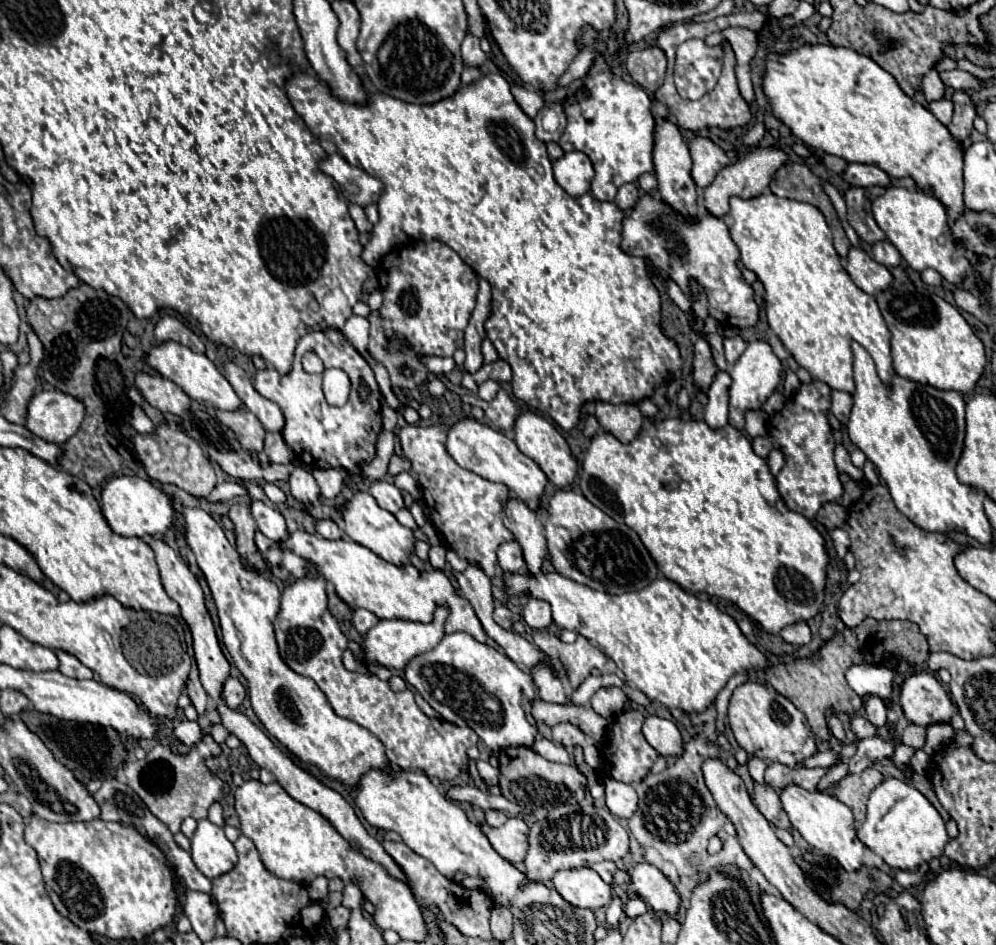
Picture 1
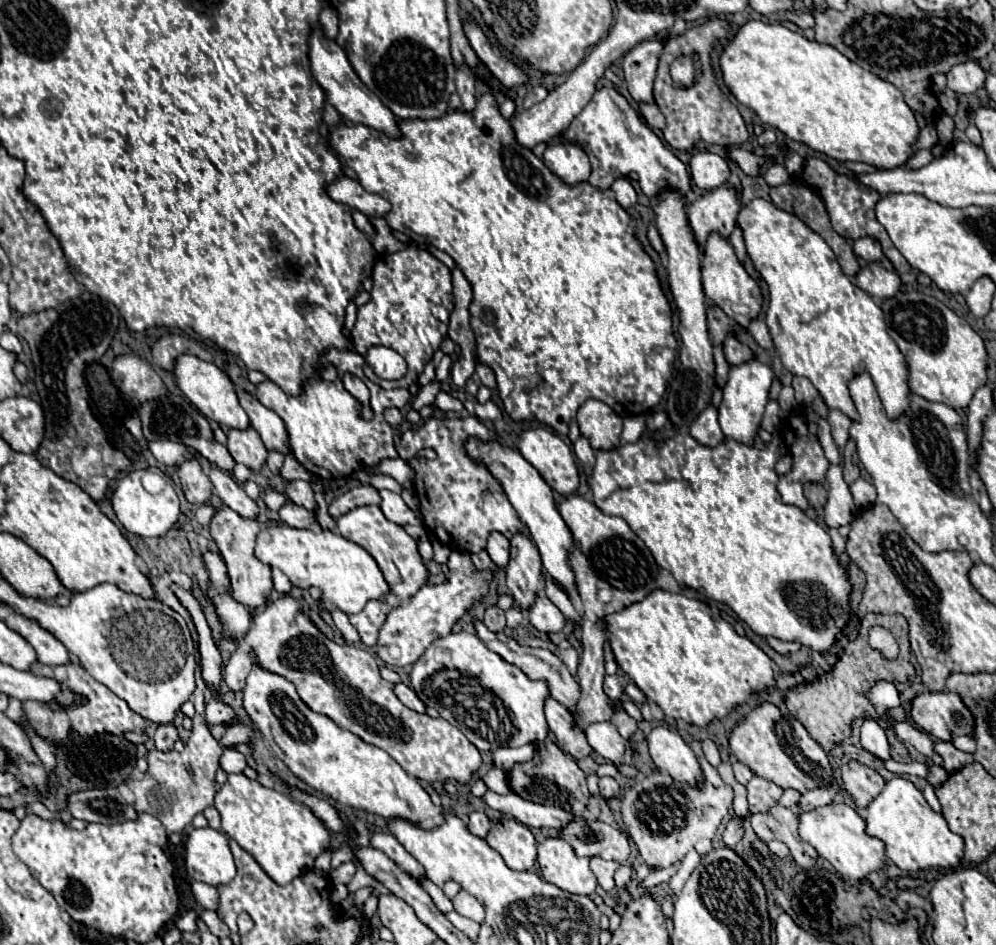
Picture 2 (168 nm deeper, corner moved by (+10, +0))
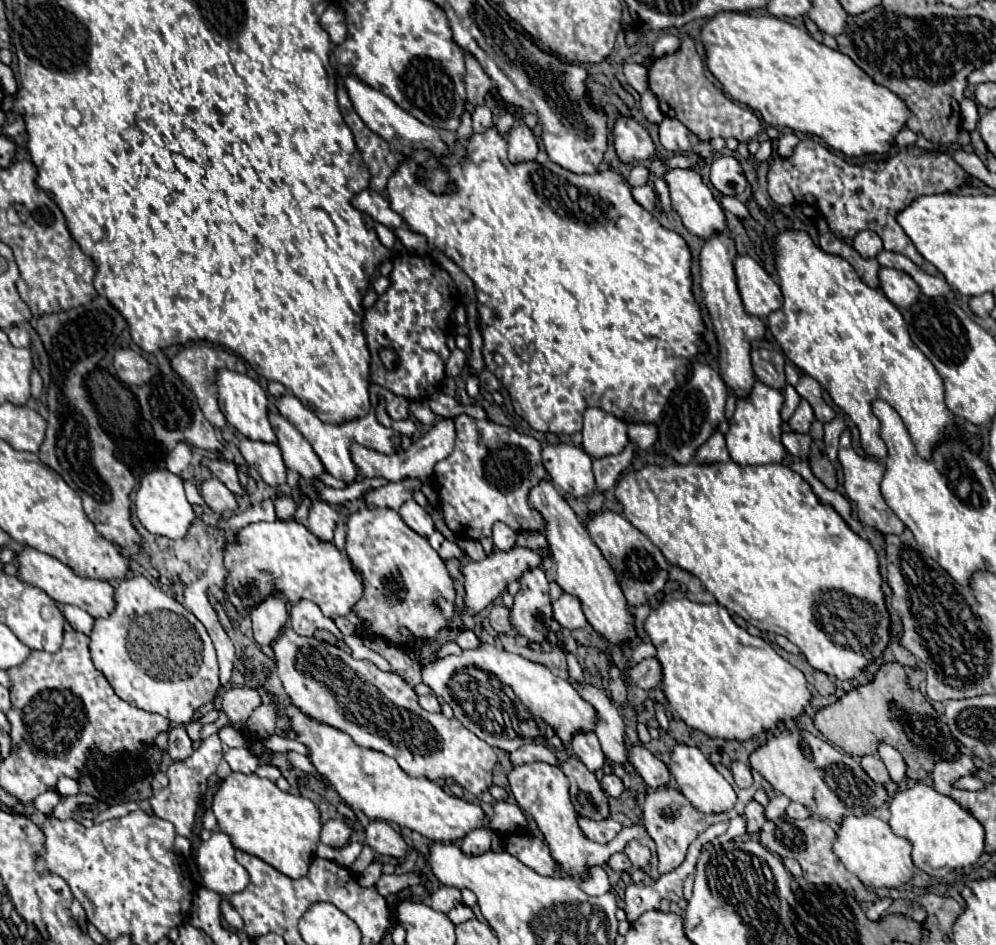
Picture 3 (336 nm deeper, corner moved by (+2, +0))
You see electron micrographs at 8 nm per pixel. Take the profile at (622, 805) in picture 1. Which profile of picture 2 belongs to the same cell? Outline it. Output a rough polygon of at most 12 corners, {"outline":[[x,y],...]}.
{"outline":[[613,777],[599,779],[599,793],[605,799],[619,797]]}

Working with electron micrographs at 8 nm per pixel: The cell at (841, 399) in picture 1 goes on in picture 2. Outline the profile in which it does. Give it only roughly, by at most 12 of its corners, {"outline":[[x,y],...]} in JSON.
{"outline":[[831,409],[827,421],[837,447],[849,439],[851,419]]}

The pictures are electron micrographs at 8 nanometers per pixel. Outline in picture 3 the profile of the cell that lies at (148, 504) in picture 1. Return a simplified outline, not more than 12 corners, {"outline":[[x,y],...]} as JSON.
{"outline":[[151,471],[135,493],[141,525],[181,539],[195,519],[179,475]]}

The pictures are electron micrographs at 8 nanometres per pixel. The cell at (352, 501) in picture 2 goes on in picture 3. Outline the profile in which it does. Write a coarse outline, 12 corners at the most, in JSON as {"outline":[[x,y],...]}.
{"outline":[[417,479],[365,493],[367,505],[399,509],[421,489]]}

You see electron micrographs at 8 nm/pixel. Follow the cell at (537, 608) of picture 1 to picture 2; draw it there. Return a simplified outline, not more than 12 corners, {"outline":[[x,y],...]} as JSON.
{"outline":[[537,599],[529,621],[543,633],[559,633],[565,615],[547,599]]}

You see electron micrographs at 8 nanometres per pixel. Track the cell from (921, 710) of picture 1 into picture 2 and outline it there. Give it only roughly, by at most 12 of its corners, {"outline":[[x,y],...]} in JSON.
{"outline":[[957,693],[913,699],[919,729],[943,741],[973,737],[973,713]]}

